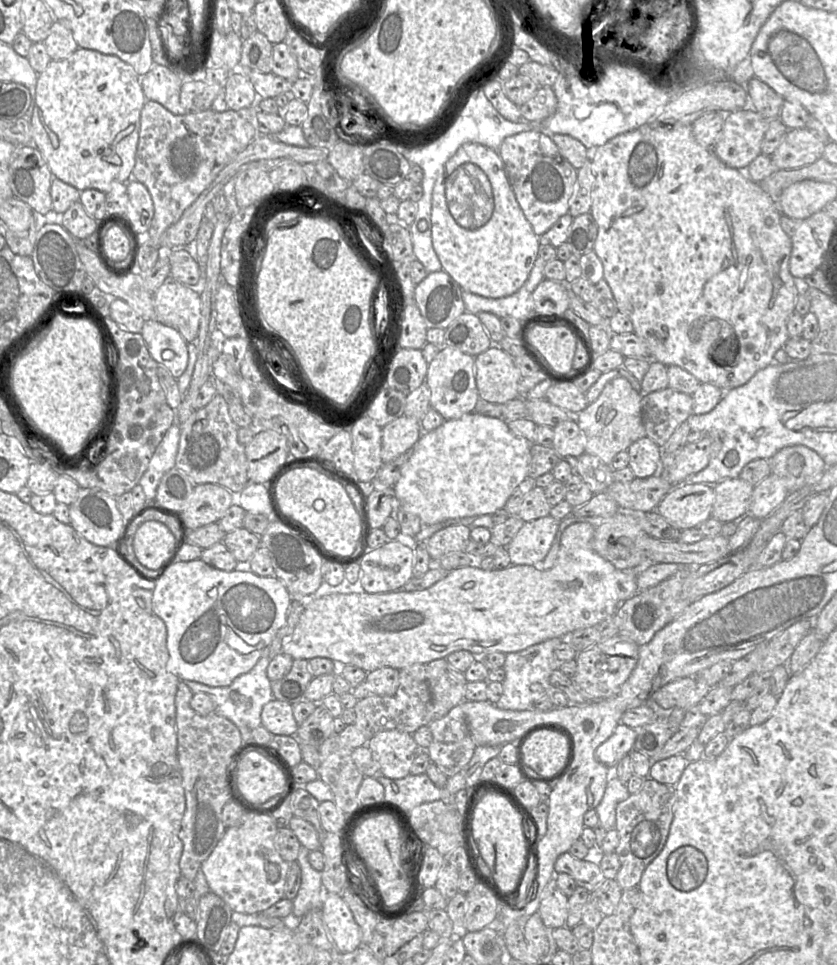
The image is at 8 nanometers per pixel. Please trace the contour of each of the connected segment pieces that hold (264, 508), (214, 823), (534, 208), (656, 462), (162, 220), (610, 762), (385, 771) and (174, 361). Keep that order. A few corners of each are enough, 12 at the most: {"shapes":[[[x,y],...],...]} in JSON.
{"shapes":[[[248,483],[236,496],[246,512],[278,520],[269,484]],[[175,697],[185,790],[180,876],[194,880],[223,838],[237,726]],[[539,130],[498,153],[535,235],[568,213],[577,170]],[[648,437],[628,448],[637,478],[659,473],[662,449]],[[255,105],[141,110],[132,179],[161,236],[258,134]],[[618,724],[596,749],[613,768],[634,749],[634,728]],[[382,731],[367,743],[379,774],[410,775],[420,751],[412,734]],[[145,321],[141,335],[151,357],[178,379],[188,343],[171,326]]]}

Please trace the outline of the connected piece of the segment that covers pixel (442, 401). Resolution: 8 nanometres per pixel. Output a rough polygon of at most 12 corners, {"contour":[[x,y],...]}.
{"contour":[[443,346],[428,364],[430,407],[445,420],[474,412],[475,357]]}

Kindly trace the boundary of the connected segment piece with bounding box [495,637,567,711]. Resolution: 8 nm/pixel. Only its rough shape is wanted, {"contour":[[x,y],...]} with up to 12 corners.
{"contour":[[551,638],[506,654],[500,709],[523,711],[550,692]]}

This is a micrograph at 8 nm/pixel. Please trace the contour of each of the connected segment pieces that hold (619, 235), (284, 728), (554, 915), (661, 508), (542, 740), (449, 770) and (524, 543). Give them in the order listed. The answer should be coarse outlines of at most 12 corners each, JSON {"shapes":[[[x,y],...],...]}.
{"shapes":[[[691,125],[587,149],[650,359],[730,390],[789,339],[782,213]],[[272,700],[261,724],[273,735],[296,736],[293,705]],[[554,875],[540,894],[538,913],[547,927],[566,925],[568,898]],[[681,483],[656,511],[679,530],[712,516],[714,485]],[[541,730],[523,746],[536,774],[557,776],[566,768],[572,742]],[[462,705],[429,725],[426,749],[448,778],[476,744]],[[560,520],[523,524],[506,546],[512,565],[538,565]]]}

